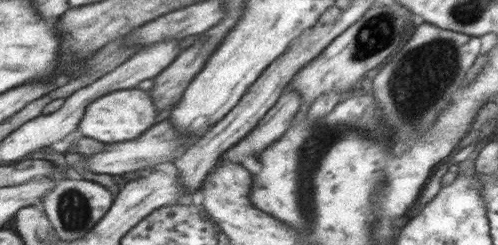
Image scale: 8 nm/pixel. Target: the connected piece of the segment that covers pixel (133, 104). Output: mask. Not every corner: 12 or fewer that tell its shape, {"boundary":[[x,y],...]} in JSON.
{"boundary":[[117,90],[95,100],[79,132],[127,142],[155,124],[148,91]]}

